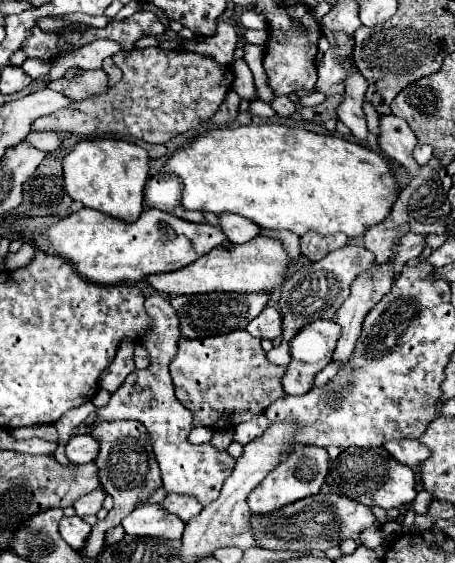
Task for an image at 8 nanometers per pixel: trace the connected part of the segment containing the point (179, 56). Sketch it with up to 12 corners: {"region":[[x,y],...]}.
{"region":[[147,47],[123,79],[31,131],[167,143],[209,121],[229,65]]}

